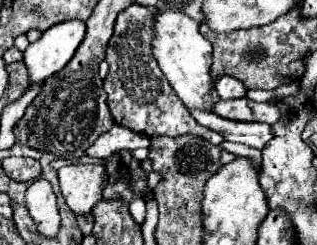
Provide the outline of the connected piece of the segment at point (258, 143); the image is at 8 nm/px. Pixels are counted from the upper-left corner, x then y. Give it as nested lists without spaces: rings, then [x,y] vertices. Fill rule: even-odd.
[[[190,110],[190,114],[192,114],[192,118],[196,118],[196,122],[200,126],[206,126],[214,132],[220,132],[230,142],[240,142],[240,144],[246,144],[250,148],[262,150],[264,138],[272,138],[270,126],[262,124],[262,122],[234,122],[234,120],[220,118],[212,112],[204,112],[204,110]]]

